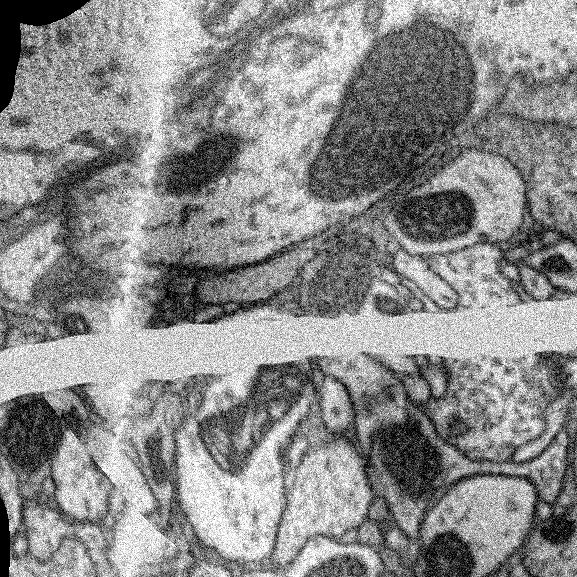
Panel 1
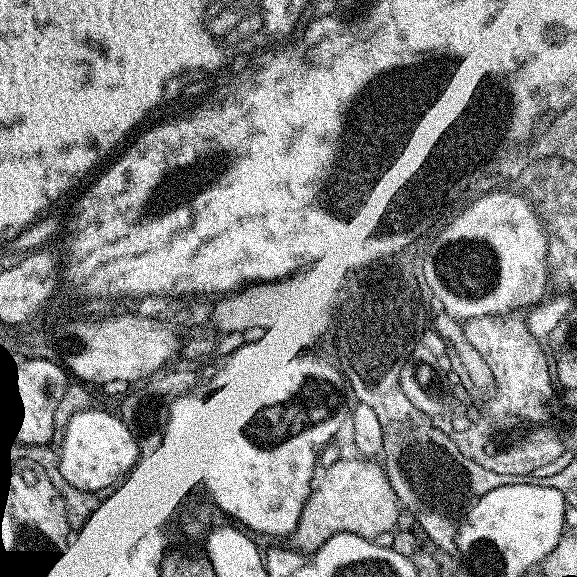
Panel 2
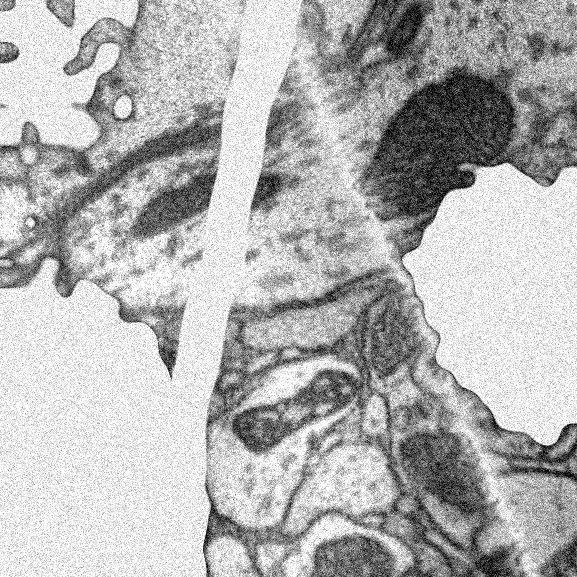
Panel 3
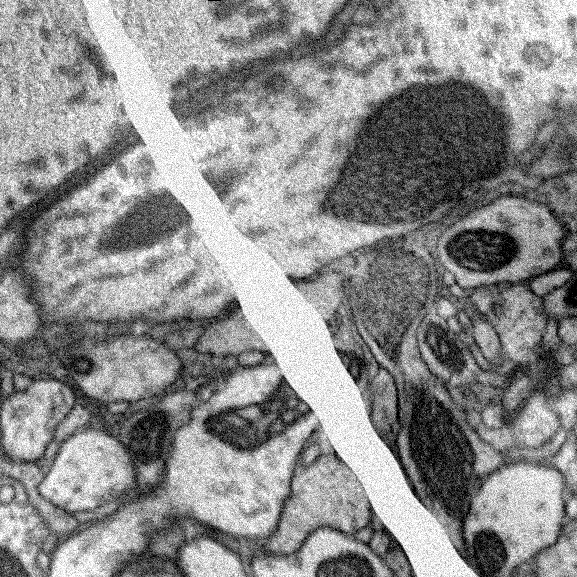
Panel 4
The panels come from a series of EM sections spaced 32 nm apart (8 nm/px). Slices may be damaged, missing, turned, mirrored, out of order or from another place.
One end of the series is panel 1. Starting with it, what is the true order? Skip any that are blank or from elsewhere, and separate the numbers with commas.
1, 3, 2, 4

